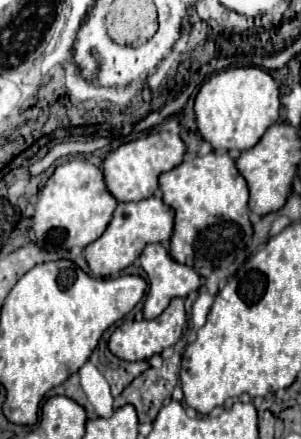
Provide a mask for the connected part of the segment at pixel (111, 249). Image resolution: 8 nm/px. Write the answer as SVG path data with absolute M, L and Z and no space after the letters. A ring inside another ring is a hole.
M160 191L136 203L118 203L112 221L108 223L108 229L84 249L86 263L96 277L118 275L124 267L132 265L138 259L138 255L148 243L166 243L172 235L172 229L174 229L174 213L162 201Z

